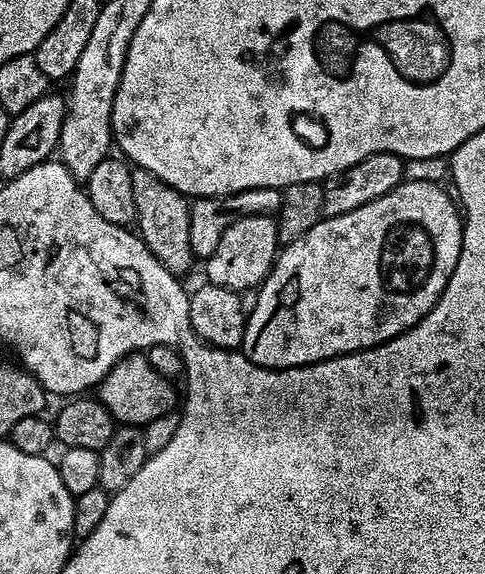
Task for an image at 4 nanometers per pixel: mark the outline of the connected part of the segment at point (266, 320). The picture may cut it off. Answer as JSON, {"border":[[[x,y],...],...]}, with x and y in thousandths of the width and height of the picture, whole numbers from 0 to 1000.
{"border":[[[831,315],[806,336],[765,350],[757,357],[740,357],[740,364],[724,364],[724,371],[693,375],[680,382],[664,378],[649,394],[633,399],[625,413],[586,425],[577,432],[563,467],[555,472],[546,491],[534,502],[534,526],[505,559],[505,585],[495,610],[530,639],[629,639],[637,632],[662,632],[668,625],[687,625],[693,618],[720,618],[728,611],[755,611],[779,598],[796,598],[816,584],[829,584],[856,568],[905,523],[913,503],[922,503],[922,490],[930,490],[930,476],[938,476],[938,462],[951,439],[951,397],[955,375],[938,352],[936,341],[915,333],[909,319],[880,315]]]}

